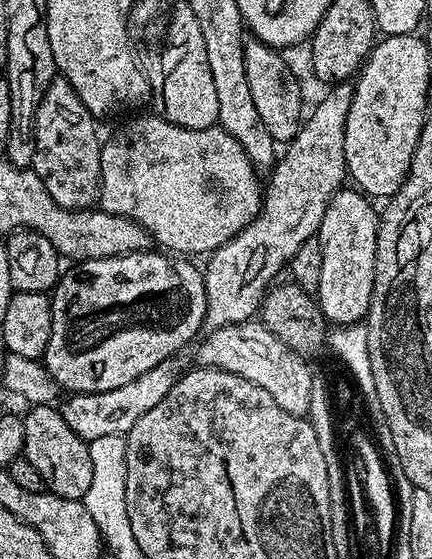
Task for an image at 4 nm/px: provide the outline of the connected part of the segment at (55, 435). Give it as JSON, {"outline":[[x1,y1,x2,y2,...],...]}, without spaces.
{"outline":[[48,404,31,406,28,411,28,414,22,415,25,424,25,444,23,445,22,457,27,458,29,464,33,464,33,468,37,468,37,472,41,472,43,485,50,493,74,502,82,500,85,492,89,492,89,483,93,480,93,459,89,457,88,442,81,436,77,436,77,432,73,432,73,428,69,428,69,424,65,424,62,409]]}

